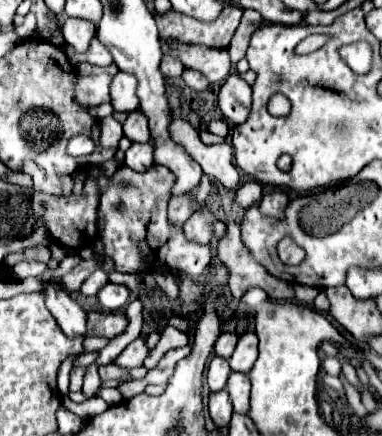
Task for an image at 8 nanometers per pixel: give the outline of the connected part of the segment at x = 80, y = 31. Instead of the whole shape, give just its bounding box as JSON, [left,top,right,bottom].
[62,18,96,52]

